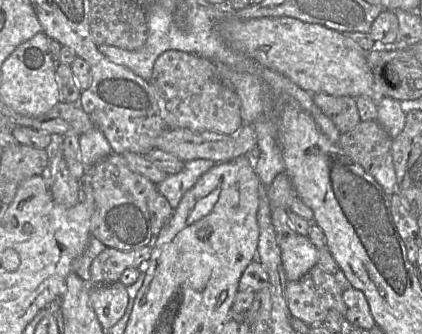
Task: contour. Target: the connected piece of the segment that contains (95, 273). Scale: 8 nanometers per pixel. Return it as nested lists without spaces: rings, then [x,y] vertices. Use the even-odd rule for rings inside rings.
[[[151,245],[132,251],[106,247],[91,263],[89,284],[108,285],[119,281],[127,268],[139,268],[140,265],[145,265],[150,258],[151,250]]]

